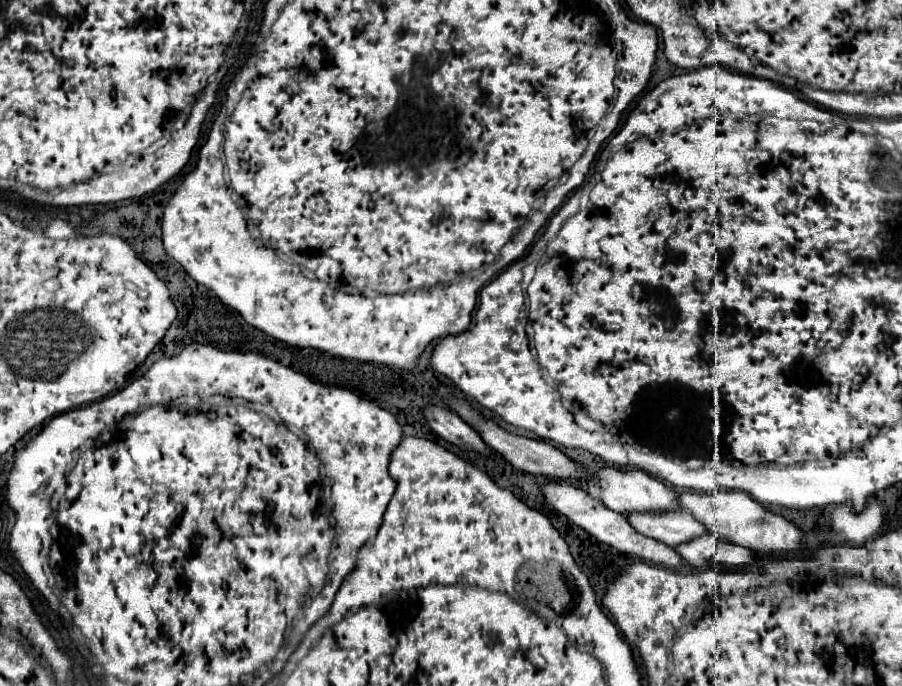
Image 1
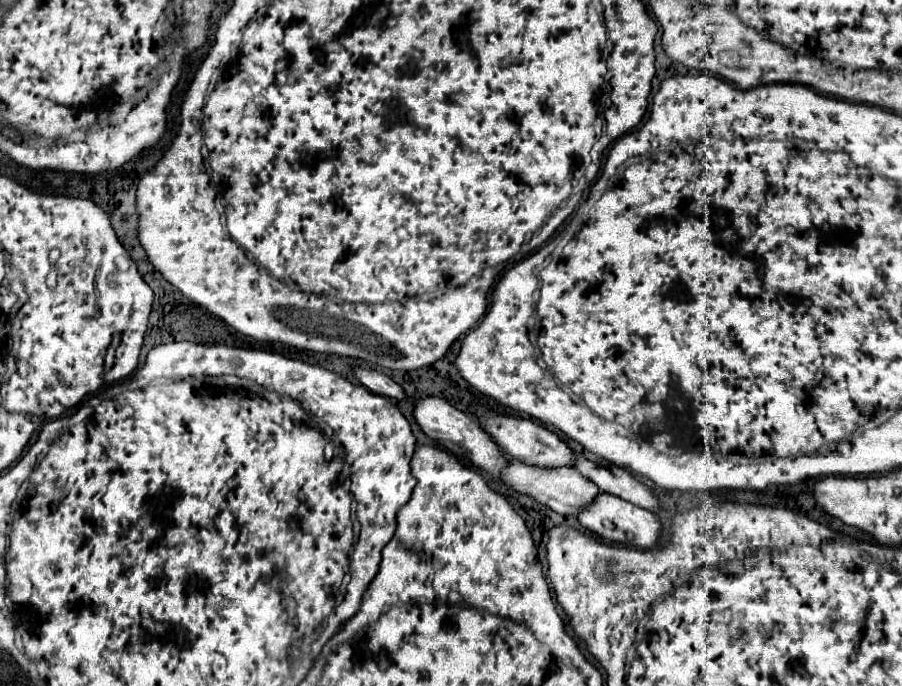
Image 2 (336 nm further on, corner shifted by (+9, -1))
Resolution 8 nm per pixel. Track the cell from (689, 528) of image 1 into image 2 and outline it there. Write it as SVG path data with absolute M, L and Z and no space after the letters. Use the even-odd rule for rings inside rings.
M509 460L507 470L503 472L503 480L509 482L509 486L513 486L519 492L525 492L529 496L533 496L537 502L549 506L551 510L555 510L557 514L563 516L577 516L587 502L591 502L595 498L595 494L601 494L601 488L593 482L589 482L583 474L577 474L575 468L557 468L557 470L545 470L545 468L533 468L533 466L525 466L519 460Z

